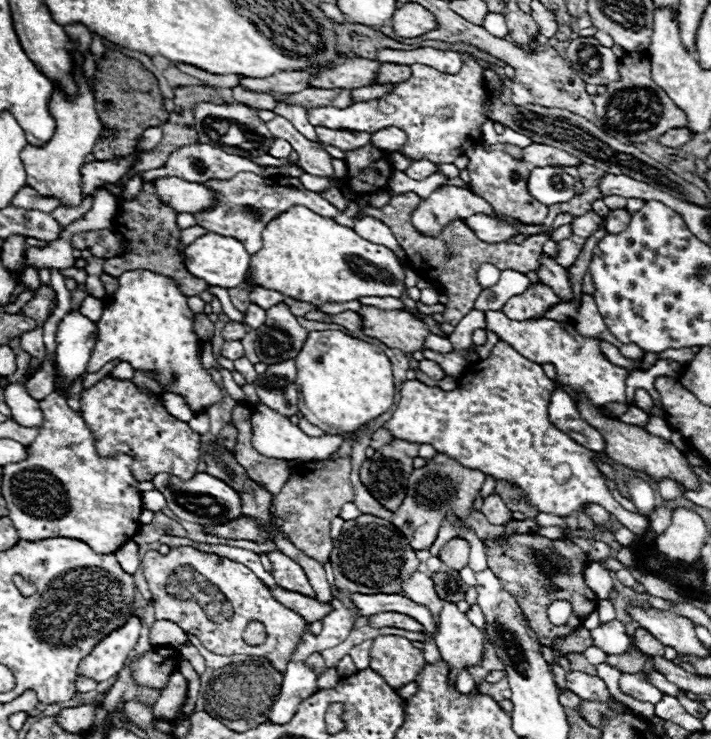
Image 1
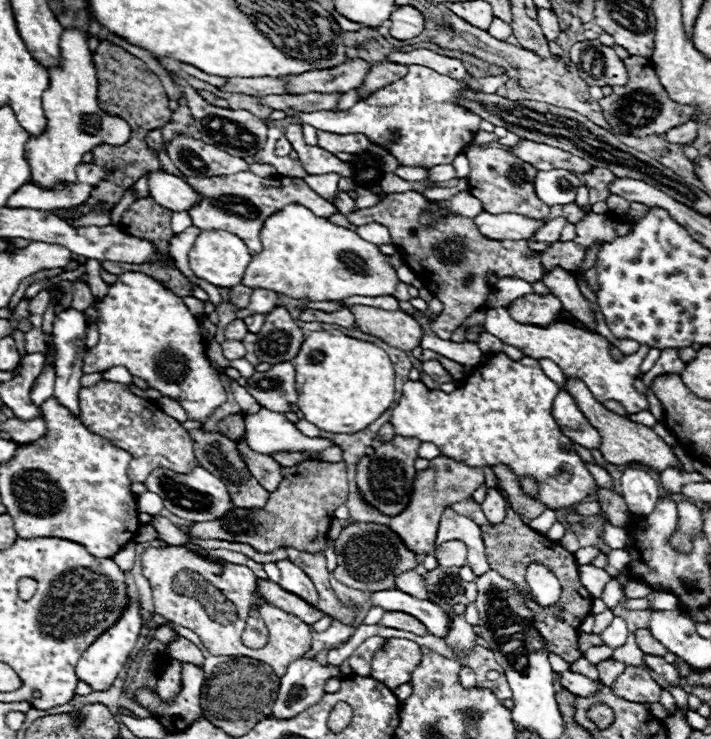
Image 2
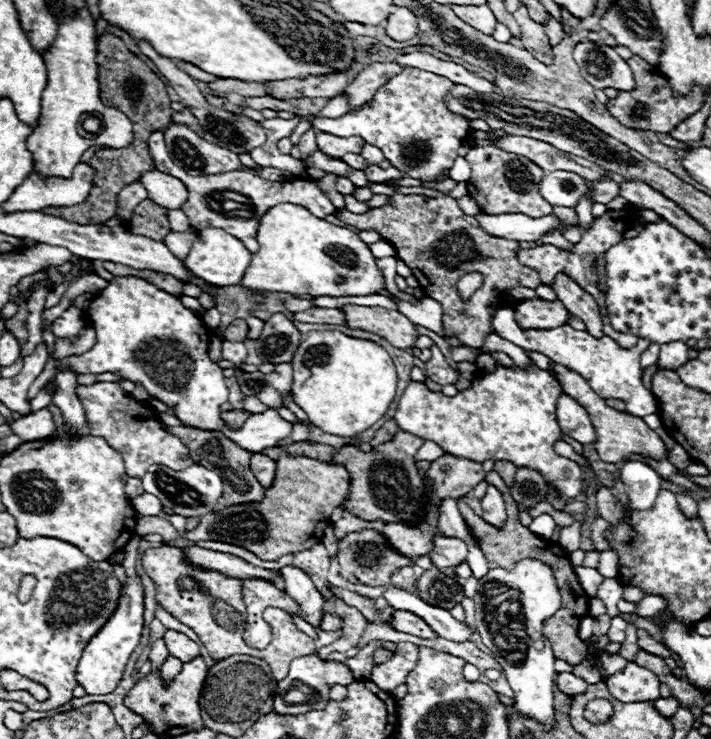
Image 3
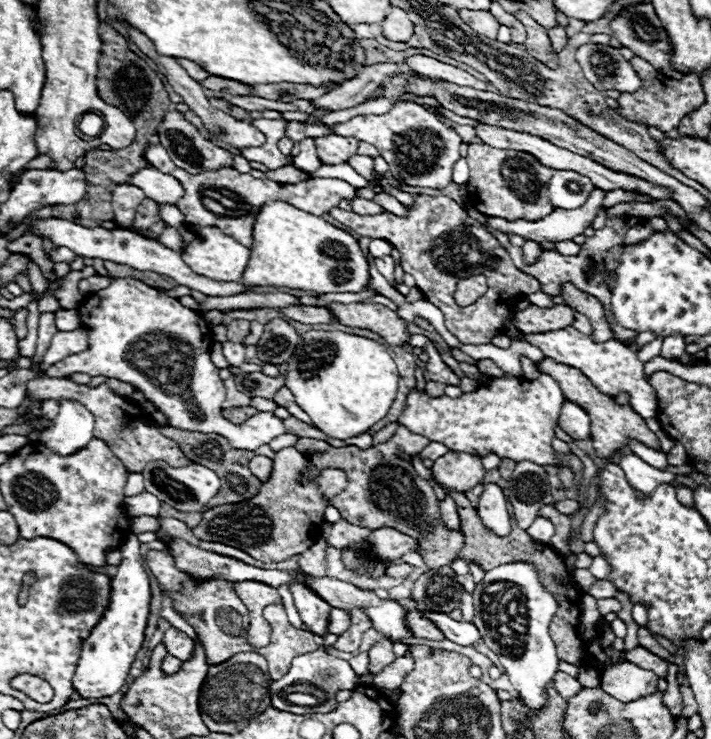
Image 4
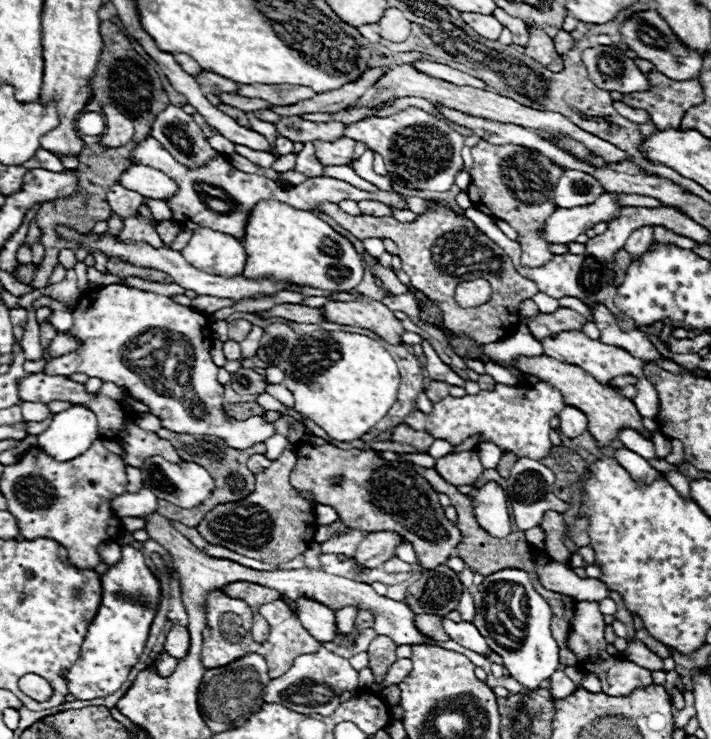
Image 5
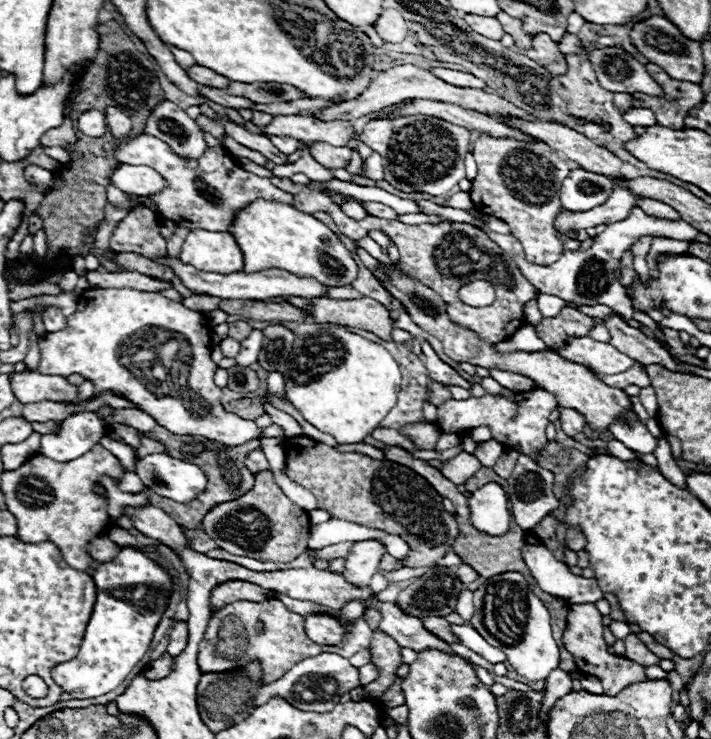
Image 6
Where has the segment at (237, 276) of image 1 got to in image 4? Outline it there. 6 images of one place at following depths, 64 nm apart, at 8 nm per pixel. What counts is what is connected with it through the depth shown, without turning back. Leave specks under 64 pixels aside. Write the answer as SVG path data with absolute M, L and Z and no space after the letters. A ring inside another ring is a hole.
M208 226L208 228L200 228L194 236L194 240L186 246L182 260L186 260L186 264L200 276L206 276L210 280L218 280L218 282L240 282L248 260L250 260L250 250L246 246L242 246L240 242L236 242L232 236L224 234L222 230Z

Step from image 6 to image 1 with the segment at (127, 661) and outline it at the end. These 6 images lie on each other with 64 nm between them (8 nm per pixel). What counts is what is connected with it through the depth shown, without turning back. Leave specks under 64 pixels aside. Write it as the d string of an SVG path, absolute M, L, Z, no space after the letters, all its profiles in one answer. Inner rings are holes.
M132 616L128 624L118 628L118 632L106 636L106 640L102 640L102 644L98 644L98 648L94 648L94 652L90 652L86 660L82 660L78 672L82 676L94 678L96 682L116 676L124 668L128 654L134 650L140 638L140 628L142 626L138 616Z

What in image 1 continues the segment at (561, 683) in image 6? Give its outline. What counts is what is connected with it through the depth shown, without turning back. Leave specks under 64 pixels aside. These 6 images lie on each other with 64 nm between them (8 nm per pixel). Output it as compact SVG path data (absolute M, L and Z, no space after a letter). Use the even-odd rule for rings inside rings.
M568 672L566 674L566 688L574 692L576 696L582 696L582 700L592 702L610 702L614 700L608 692L606 684L598 676L590 676L584 672Z

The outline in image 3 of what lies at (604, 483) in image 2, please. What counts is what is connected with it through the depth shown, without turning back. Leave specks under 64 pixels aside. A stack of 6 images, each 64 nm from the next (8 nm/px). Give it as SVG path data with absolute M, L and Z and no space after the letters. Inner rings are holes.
M562 440L556 442L556 444L554 445L554 449L557 454L566 458L570 458L571 460L574 460L583 467L589 466L589 463L585 457L578 455L568 443Z

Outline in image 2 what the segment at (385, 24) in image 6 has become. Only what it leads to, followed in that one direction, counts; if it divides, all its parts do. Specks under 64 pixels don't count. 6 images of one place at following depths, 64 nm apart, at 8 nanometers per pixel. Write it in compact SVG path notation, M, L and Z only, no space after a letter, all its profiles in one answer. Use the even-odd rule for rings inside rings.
M398 6L390 16L390 34L398 40L416 38L426 28L426 20L414 6Z

